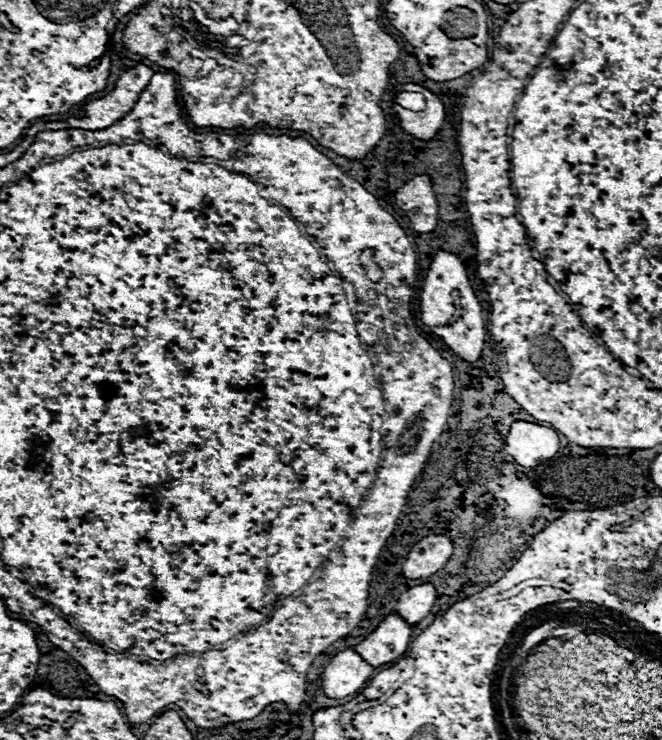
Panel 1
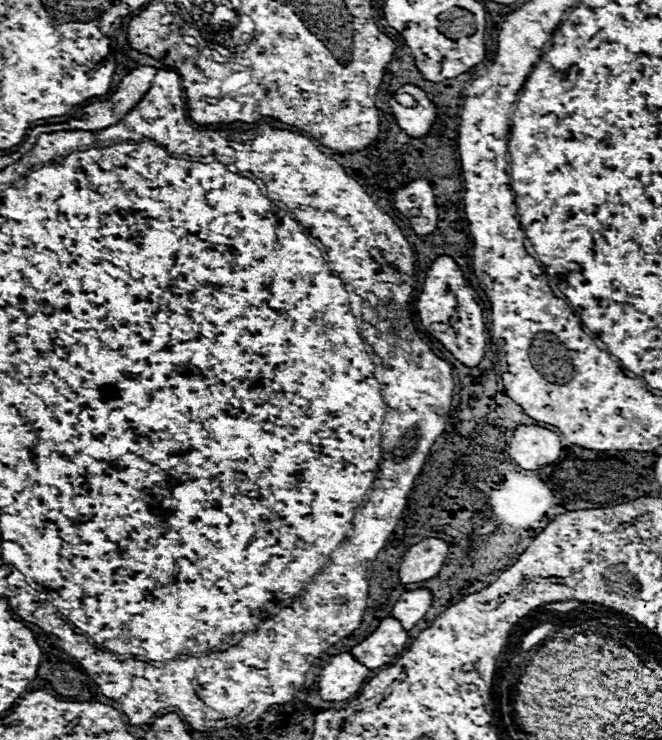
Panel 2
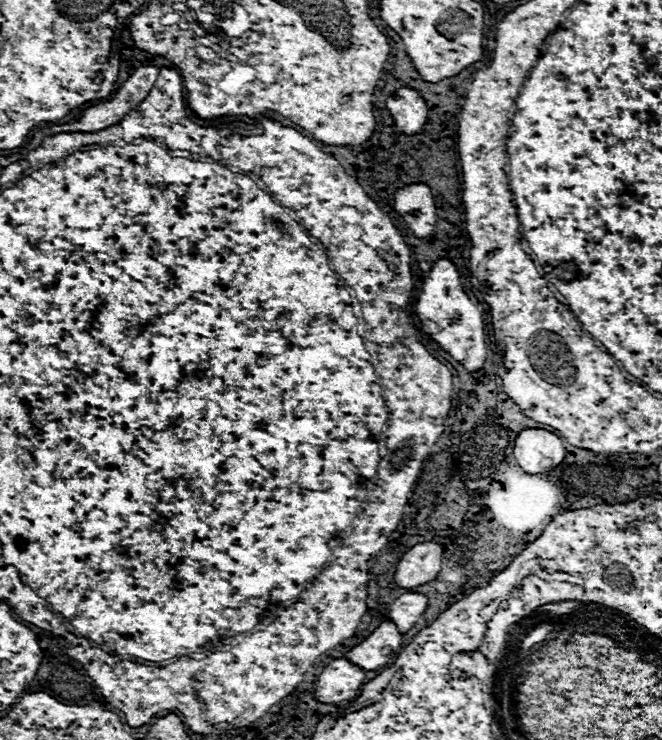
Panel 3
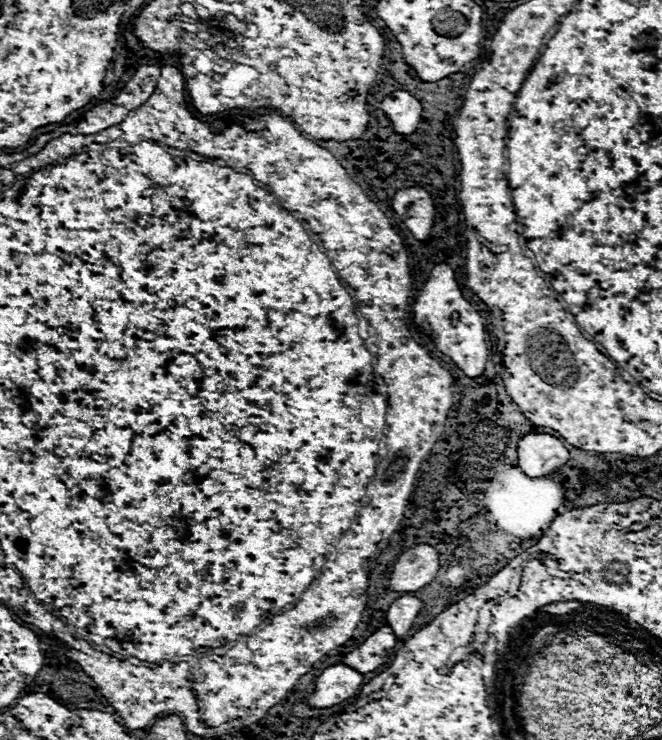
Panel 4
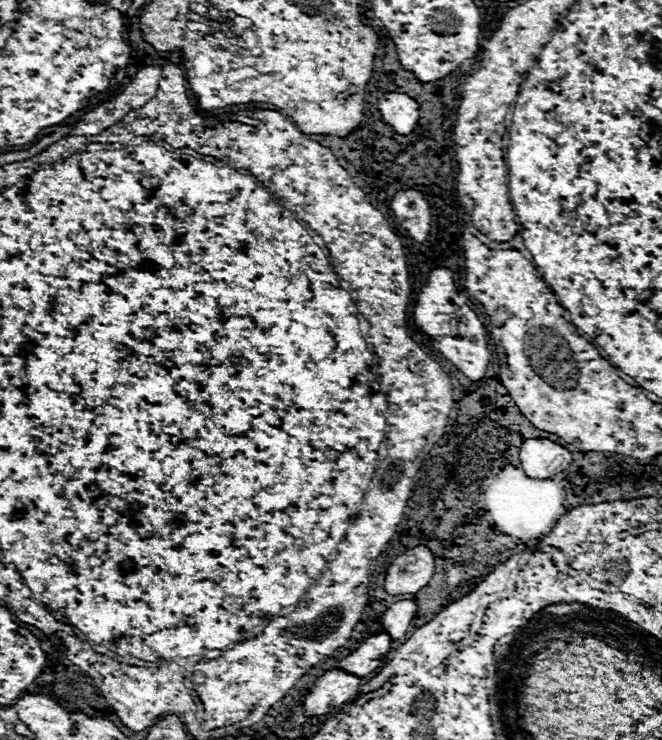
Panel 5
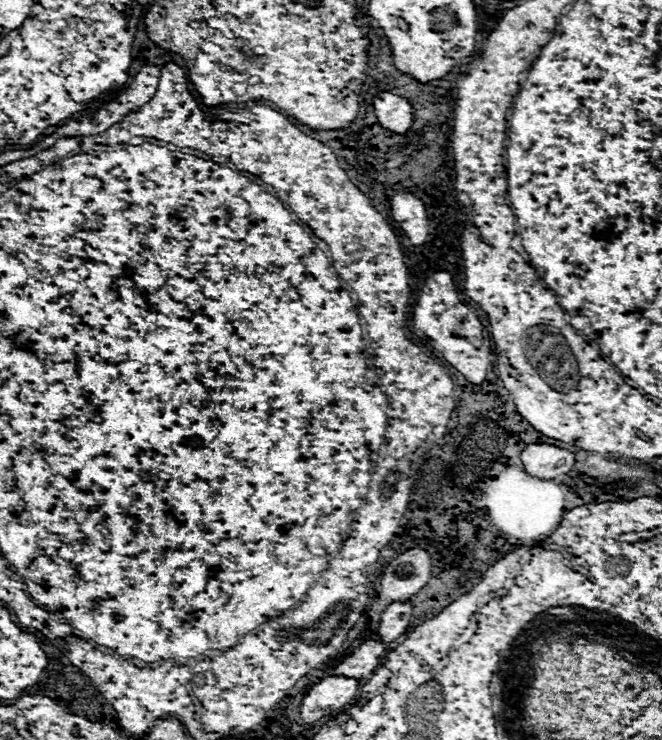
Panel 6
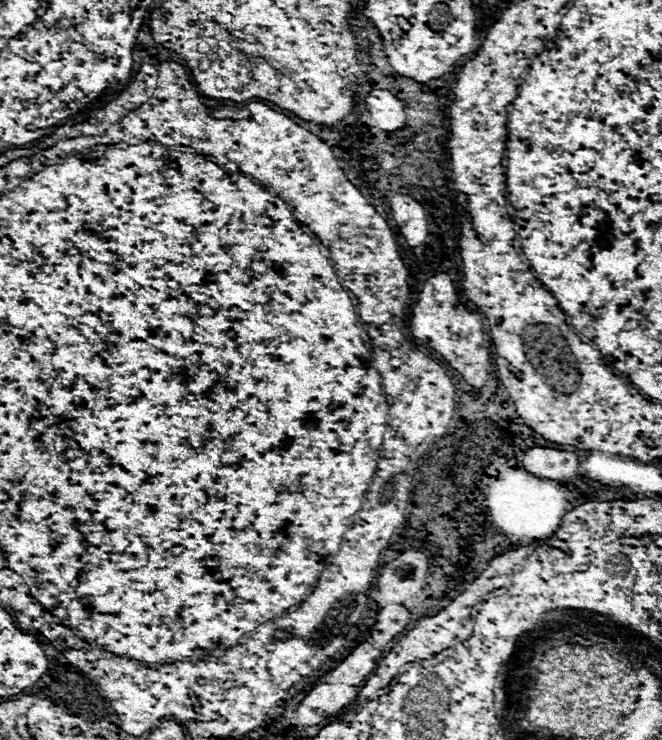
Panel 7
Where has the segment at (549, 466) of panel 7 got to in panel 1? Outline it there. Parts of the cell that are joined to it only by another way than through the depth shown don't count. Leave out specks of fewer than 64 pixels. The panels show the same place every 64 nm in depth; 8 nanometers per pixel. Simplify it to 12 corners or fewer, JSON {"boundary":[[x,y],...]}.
{"boundary":[[516,420],[506,452],[538,466],[558,452],[552,428]]}

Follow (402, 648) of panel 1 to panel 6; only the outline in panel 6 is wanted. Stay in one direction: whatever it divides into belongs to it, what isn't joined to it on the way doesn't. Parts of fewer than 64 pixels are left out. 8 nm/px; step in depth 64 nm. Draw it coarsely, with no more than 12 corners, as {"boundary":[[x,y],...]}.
{"boundary":[[360,644],[334,674],[362,680],[382,664],[386,644]]}

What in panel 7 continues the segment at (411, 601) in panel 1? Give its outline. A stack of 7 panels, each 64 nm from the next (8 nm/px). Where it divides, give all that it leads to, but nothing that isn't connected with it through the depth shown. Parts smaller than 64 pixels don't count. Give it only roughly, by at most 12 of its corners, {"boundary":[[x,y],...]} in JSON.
{"boundary":[[400,604],[382,608],[370,634],[376,648],[386,648],[410,622]]}

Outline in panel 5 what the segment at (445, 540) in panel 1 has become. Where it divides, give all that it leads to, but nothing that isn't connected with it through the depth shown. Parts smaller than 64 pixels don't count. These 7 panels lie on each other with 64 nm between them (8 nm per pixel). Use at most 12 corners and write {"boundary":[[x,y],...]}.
{"boundary":[[416,546],[388,566],[390,596],[416,594],[432,580],[430,548]]}

